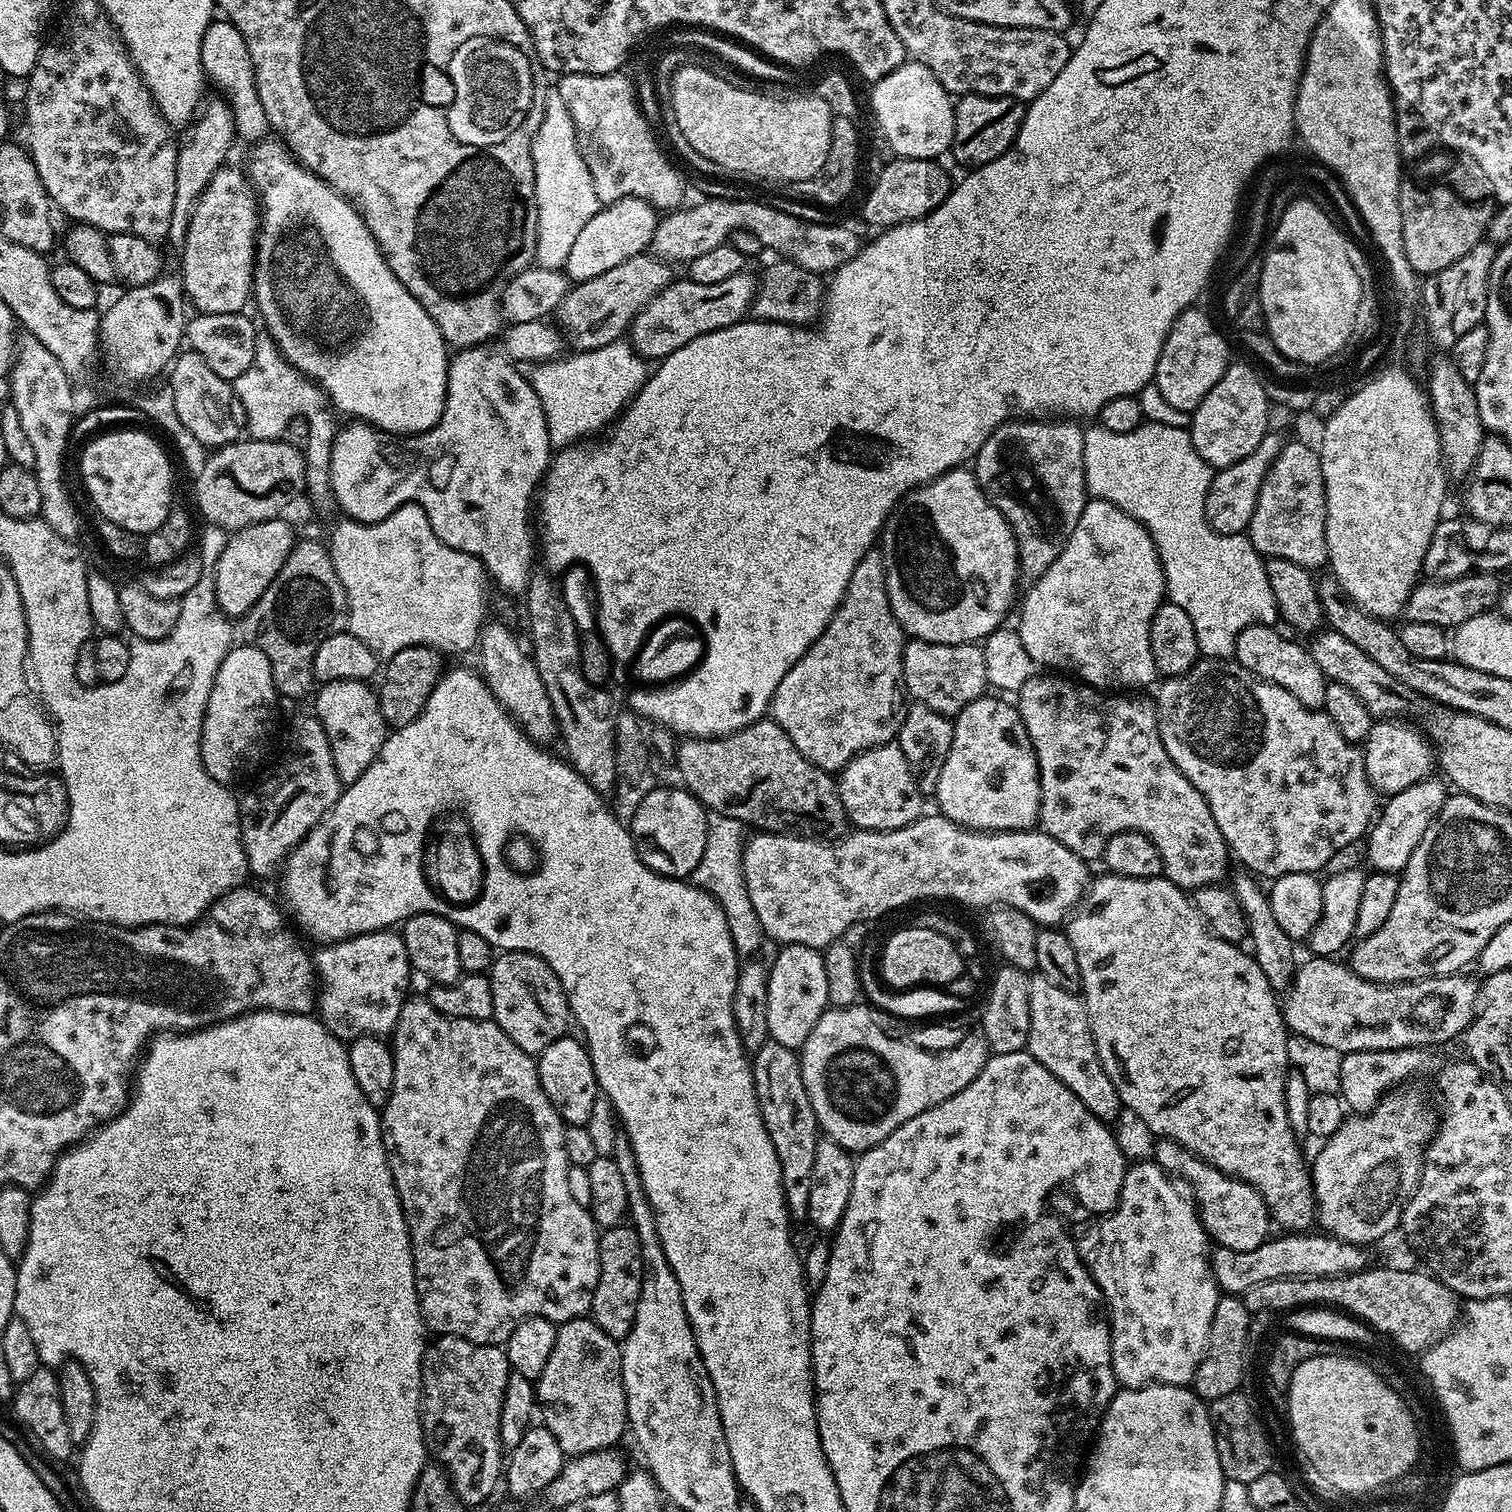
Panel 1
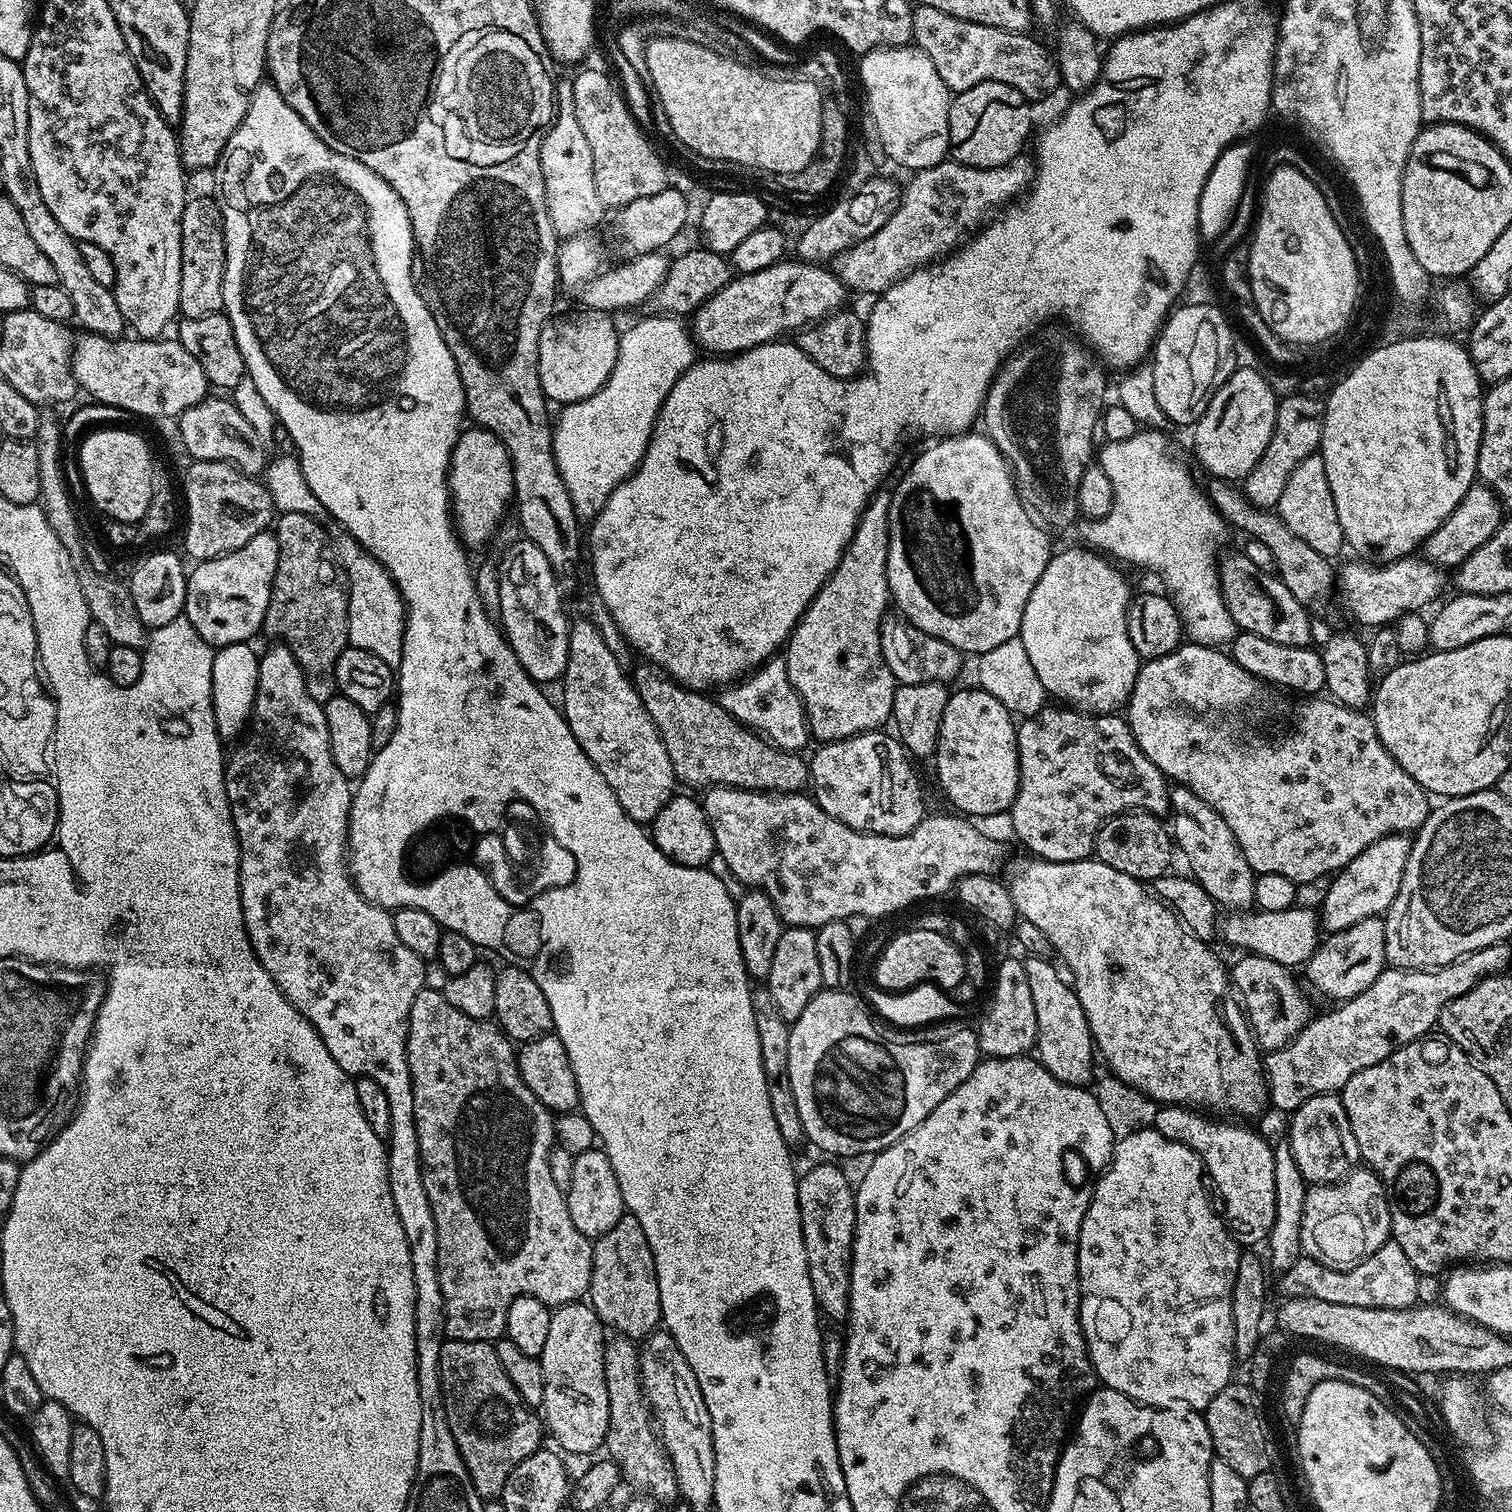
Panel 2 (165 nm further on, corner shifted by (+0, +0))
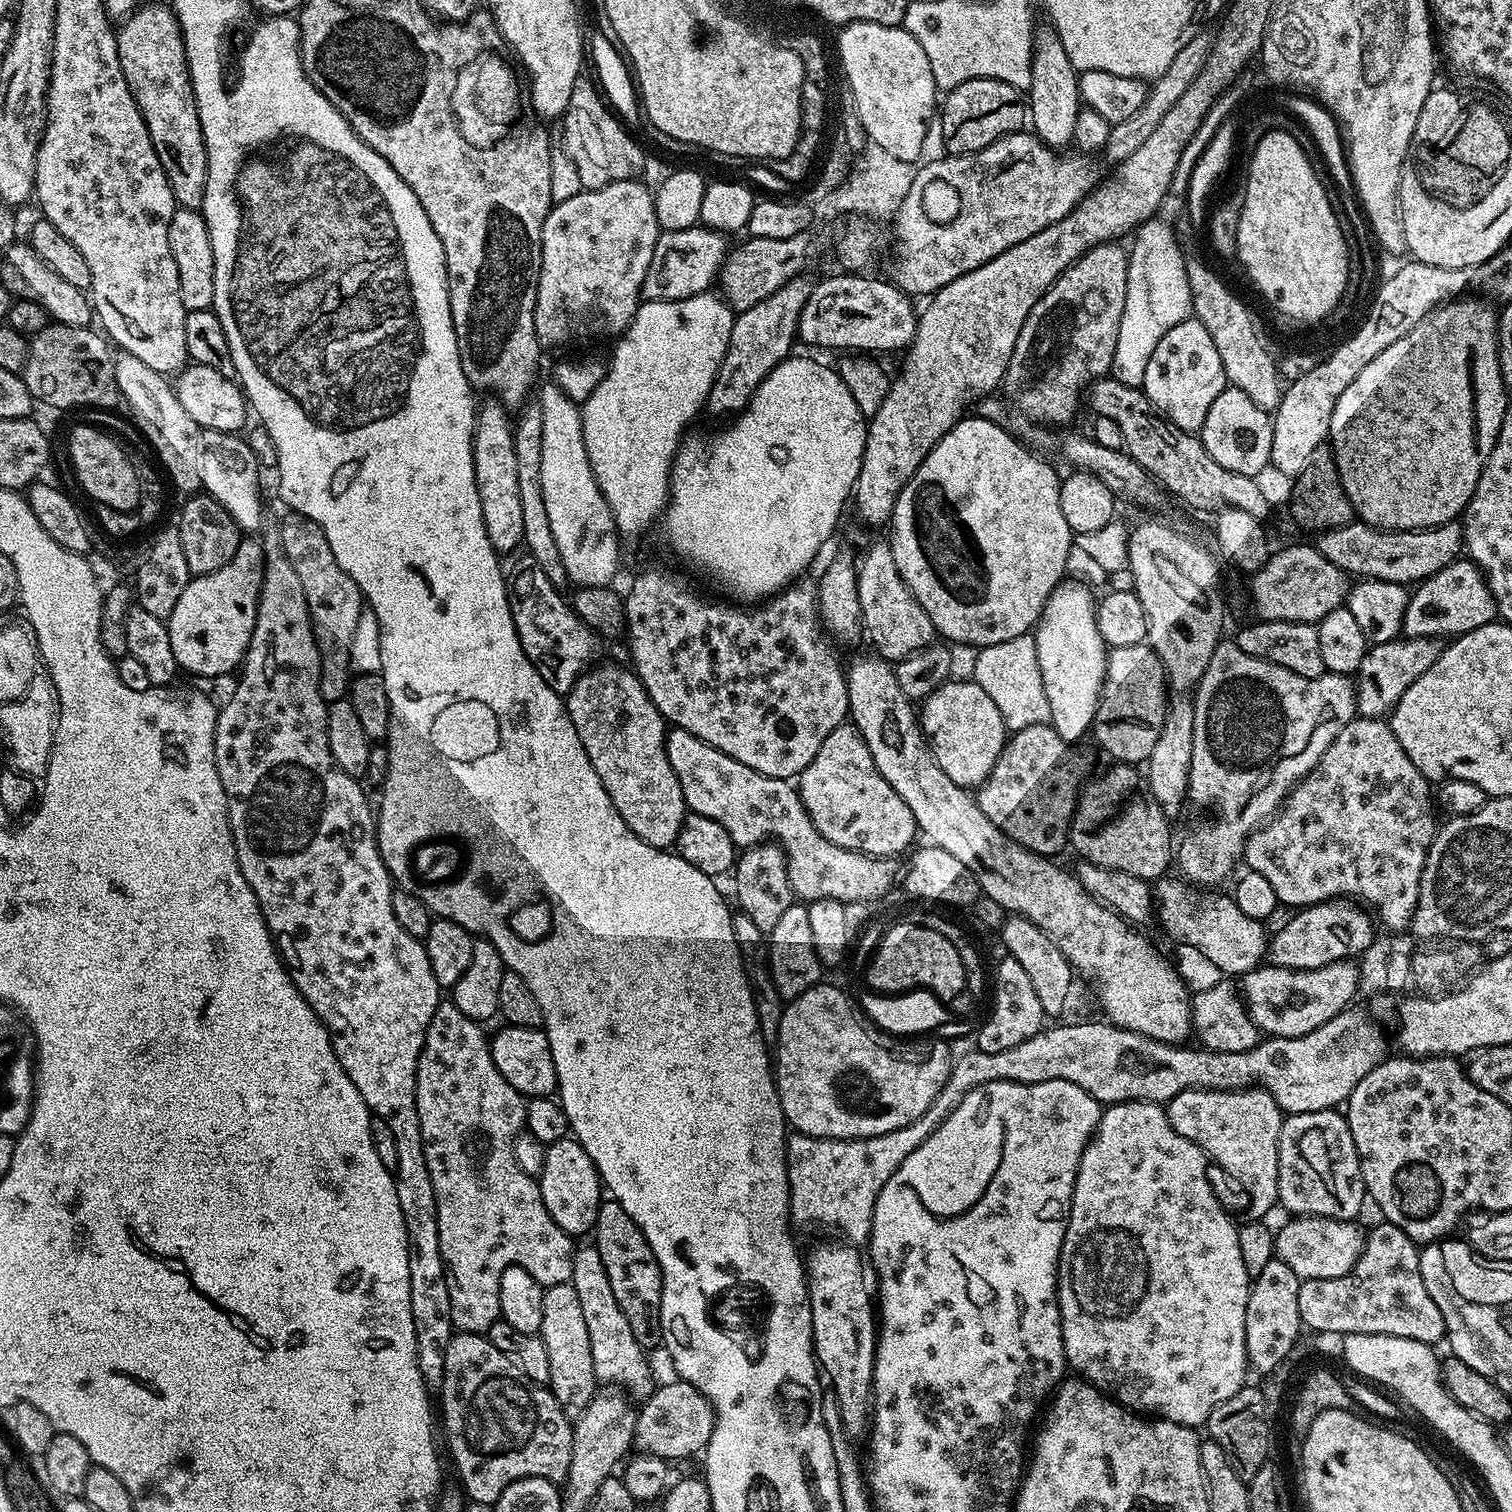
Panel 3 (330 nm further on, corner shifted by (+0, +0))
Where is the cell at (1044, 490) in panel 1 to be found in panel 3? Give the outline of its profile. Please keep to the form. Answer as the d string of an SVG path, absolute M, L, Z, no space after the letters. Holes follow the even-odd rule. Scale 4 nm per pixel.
M1116 242L1099 244L1086 255L1079 256L1048 287L1034 310L1030 310L1018 334L1018 342L1014 342L1014 354L1010 354L1010 366L1004 375L1002 392L1013 409L1016 407L1028 420L1037 420L1037 425L1071 425L1068 423L1075 418L1080 404L1082 408L1086 386L1091 385L1094 380L1105 379L1111 373L1114 350L1118 346L1118 326L1122 322L1122 310L1126 306L1128 281L1129 253L1125 249L1123 252L1118 245Z

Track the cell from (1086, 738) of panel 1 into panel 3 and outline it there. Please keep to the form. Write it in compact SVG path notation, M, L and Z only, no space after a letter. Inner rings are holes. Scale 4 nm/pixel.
M1051 723L1027 726L1026 729L1013 731L1007 737L998 762L994 762L994 770L990 770L988 781L980 785L975 793L978 806L982 806L982 814L1005 832L1010 839L1026 846L1040 856L1056 858L1056 855L1070 844L1072 815L1076 809L1076 800L1085 783L1084 760L1078 753L1072 752L1073 745L1061 738L1052 729Z

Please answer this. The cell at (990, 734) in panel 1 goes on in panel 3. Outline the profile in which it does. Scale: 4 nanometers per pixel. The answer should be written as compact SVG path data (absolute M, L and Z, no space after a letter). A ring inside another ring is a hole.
M972 678L956 679L945 680L940 687L934 690L934 694L930 694L922 701L918 719L924 730L924 739L932 749L932 756L938 762L938 766L942 766L942 774L946 774L946 778L950 778L950 782L954 782L958 786L976 790L988 781L990 770L994 770L994 762L998 762L998 758L1002 754L1006 743L1006 729L1002 714L999 713L993 699L982 690L982 686L976 684Z

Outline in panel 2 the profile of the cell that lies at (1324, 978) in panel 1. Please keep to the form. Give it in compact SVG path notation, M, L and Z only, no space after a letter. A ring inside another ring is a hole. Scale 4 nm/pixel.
M1244 954L1241 957L1236 965L1231 965L1230 983L1248 1018L1248 1027L1257 1045L1265 1053L1275 1052L1293 1040L1310 1019L1308 1004L1304 1001L1305 989L1302 984L1300 989L1299 982L1292 977L1293 969L1265 956Z

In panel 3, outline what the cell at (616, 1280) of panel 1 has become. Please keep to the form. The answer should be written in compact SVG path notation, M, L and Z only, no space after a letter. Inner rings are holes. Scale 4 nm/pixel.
M605 1199L598 1210L594 1229L594 1247L598 1250L598 1258L602 1258L602 1266L606 1266L606 1278L610 1278L610 1290L614 1290L614 1299L622 1306L622 1314L626 1314L626 1322L630 1322L630 1331L645 1350L659 1349L662 1344L660 1335L660 1307L662 1306L662 1270L658 1266L658 1258L654 1258L654 1250L650 1250L650 1242L638 1230L634 1218L622 1210L617 1200Z

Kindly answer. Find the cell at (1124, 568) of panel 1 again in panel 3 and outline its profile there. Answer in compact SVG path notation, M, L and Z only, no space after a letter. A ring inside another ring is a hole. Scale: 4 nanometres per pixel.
M1065 578L1050 594L1043 614L1040 615L1034 629L1037 644L1038 670L1041 671L1042 686L1046 692L1046 699L1050 704L1050 723L1052 729L1069 742L1077 742L1085 735L1089 735L1092 720L1096 717L1100 696L1104 693L1104 679L1108 669L1109 646L1098 634L1096 621L1097 597L1093 589L1087 584L1071 578Z

